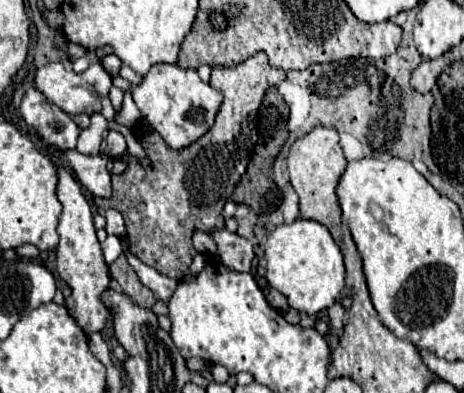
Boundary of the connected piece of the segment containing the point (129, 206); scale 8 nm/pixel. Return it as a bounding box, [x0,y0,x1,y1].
[96,52,286,280]

